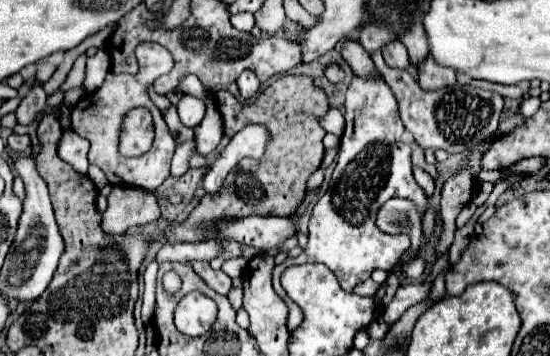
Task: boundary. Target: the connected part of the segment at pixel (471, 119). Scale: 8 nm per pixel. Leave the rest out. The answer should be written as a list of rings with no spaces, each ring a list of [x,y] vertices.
[[[377,49],[371,55],[375,67],[383,75],[385,83],[393,89],[397,103],[399,103],[399,115],[405,125],[405,129],[413,135],[415,143],[423,149],[443,149],[447,153],[461,153],[465,149],[471,149],[473,145],[479,145],[485,137],[497,131],[499,115],[503,111],[503,97],[491,91],[475,89],[471,85],[459,85],[451,89],[439,89],[439,91],[423,91],[415,77],[409,71],[393,69],[385,65],[381,51]]]

